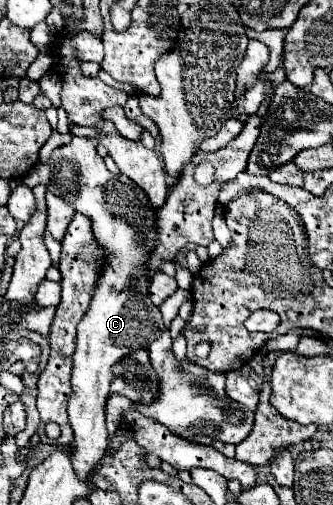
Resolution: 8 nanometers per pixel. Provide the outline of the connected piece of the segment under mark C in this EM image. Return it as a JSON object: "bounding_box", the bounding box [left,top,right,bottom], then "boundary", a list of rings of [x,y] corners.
{"bounding_box":[23,137,163,479],"boundary":[[[73,137],[71,143],[57,147],[51,153],[51,159],[45,165],[35,165],[25,177],[23,181],[29,183],[29,187],[35,187],[37,183],[43,183],[51,193],[59,195],[61,199],[67,199],[67,203],[71,203],[75,207],[75,211],[87,215],[93,223],[93,233],[95,239],[99,241],[99,245],[105,249],[105,253],[109,255],[109,263],[105,265],[99,285],[93,293],[91,299],[91,307],[87,311],[87,315],[81,319],[79,327],[77,327],[77,349],[73,353],[73,371],[71,371],[71,397],[69,397],[69,423],[73,429],[73,443],[71,443],[71,463],[75,469],[75,475],[79,479],[87,479],[95,465],[101,461],[101,457],[105,455],[105,449],[109,445],[109,433],[105,427],[105,403],[109,399],[109,385],[113,383],[113,371],[111,367],[115,363],[119,363],[123,357],[127,357],[129,353],[137,351],[137,349],[149,349],[149,345],[161,337],[163,333],[163,319],[159,309],[151,303],[149,295],[147,295],[147,287],[149,287],[149,279],[147,279],[147,259],[153,251],[155,245],[155,235],[157,235],[157,227],[155,227],[155,209],[149,207],[147,203],[147,195],[143,195],[143,191],[125,175],[117,175],[107,171],[103,157],[99,157],[97,153],[97,143],[95,139],[89,137]]]}

